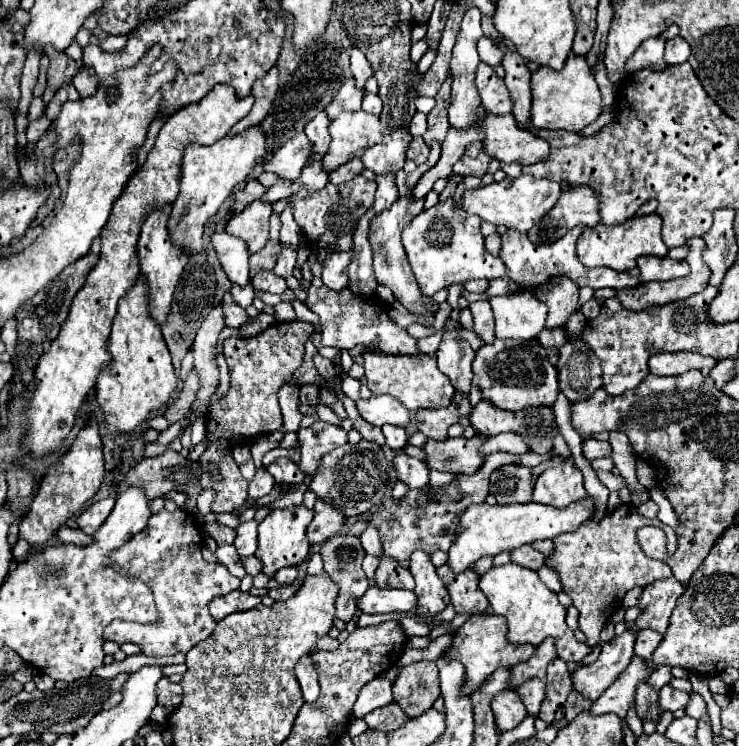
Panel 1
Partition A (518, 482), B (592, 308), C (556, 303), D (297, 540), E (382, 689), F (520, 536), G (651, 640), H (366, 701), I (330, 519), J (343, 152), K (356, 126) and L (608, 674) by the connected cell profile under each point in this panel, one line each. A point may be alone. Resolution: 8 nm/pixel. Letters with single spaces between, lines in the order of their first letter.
A
B
C
D
E H
F
G
I
J K
L

